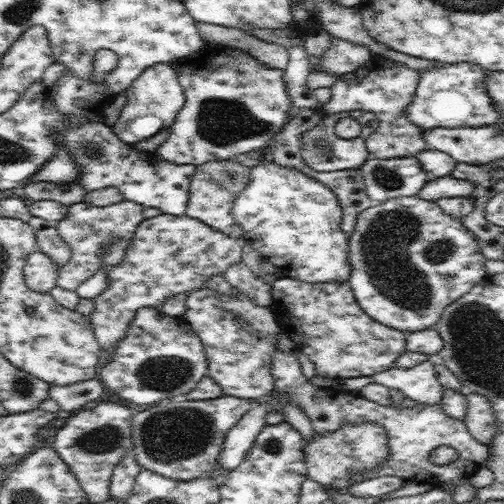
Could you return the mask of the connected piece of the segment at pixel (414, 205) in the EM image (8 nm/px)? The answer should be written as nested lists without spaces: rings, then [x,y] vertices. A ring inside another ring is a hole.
[[[418,196],[396,197],[388,199],[383,203],[373,203],[366,210],[358,214],[356,226],[349,236],[351,275],[348,283],[352,287],[352,292],[357,303],[368,314],[368,317],[386,326],[397,328],[406,334],[434,327],[440,321],[443,310],[449,304],[452,304],[452,302],[470,292],[470,289],[475,284],[478,284],[484,277],[488,276],[485,267],[486,261],[487,258],[480,250],[477,236],[473,232],[469,232],[468,228],[461,221],[461,217],[446,214],[436,201],[426,200]]]

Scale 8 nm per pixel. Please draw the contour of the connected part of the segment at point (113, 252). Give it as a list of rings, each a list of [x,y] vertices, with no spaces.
[[[126,199],[104,207],[86,201],[70,205],[68,214],[55,226],[71,250],[69,261],[58,269],[57,285],[64,290],[75,291],[98,269],[120,264],[124,260],[125,250],[132,242],[133,234],[145,219],[144,209],[141,204]]]

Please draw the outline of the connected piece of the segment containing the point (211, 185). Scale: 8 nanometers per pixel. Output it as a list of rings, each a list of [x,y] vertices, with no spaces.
[[[229,159],[211,161],[196,166],[195,175],[190,184],[186,215],[190,218],[197,218],[228,236],[242,237],[243,230],[231,212],[236,197],[250,183],[250,176],[252,176],[250,167]]]

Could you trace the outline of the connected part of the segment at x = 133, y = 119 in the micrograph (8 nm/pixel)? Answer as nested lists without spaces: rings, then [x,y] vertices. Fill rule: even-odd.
[[[172,63],[156,64],[140,74],[128,90],[127,101],[112,128],[116,136],[130,145],[146,140],[175,123],[176,116],[184,107],[185,98],[183,87],[179,84],[179,76],[172,69]]]

